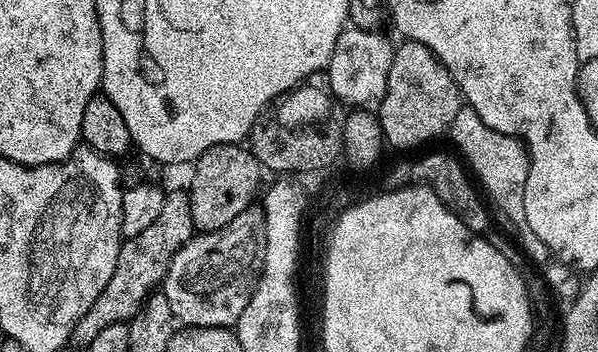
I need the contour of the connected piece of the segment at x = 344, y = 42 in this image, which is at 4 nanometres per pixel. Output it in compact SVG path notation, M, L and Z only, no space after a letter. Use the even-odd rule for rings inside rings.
M348 26L337 37L337 45L325 68L326 86L340 104L352 103L355 109L378 104L389 81L389 65L395 56L393 43L379 29ZM371 103L371 104L367 104Z

